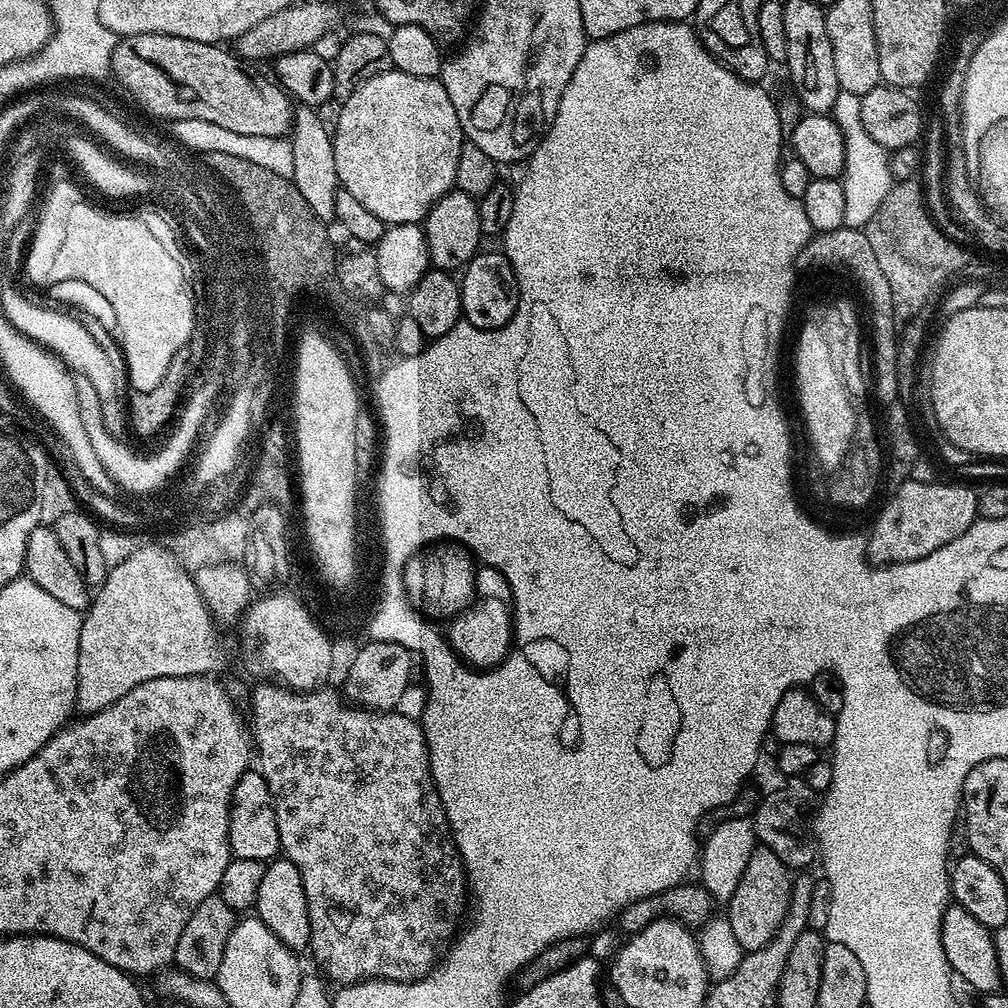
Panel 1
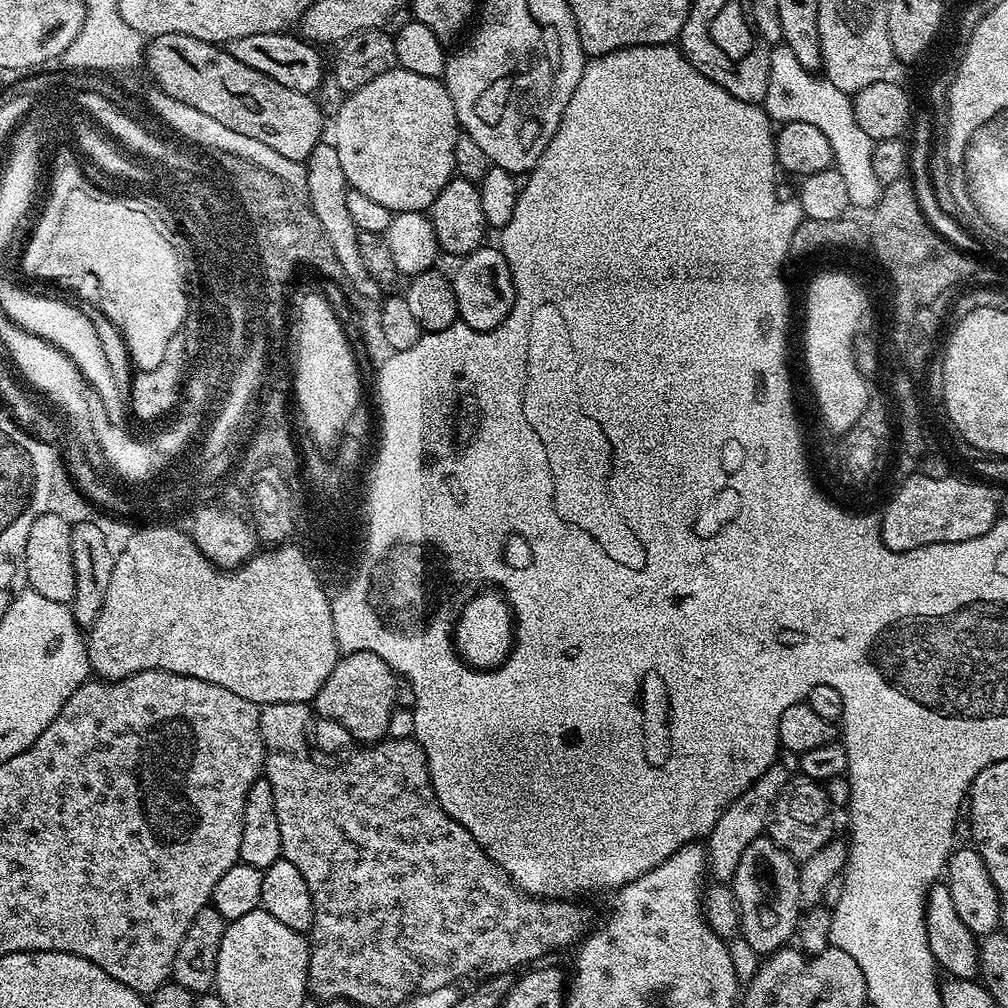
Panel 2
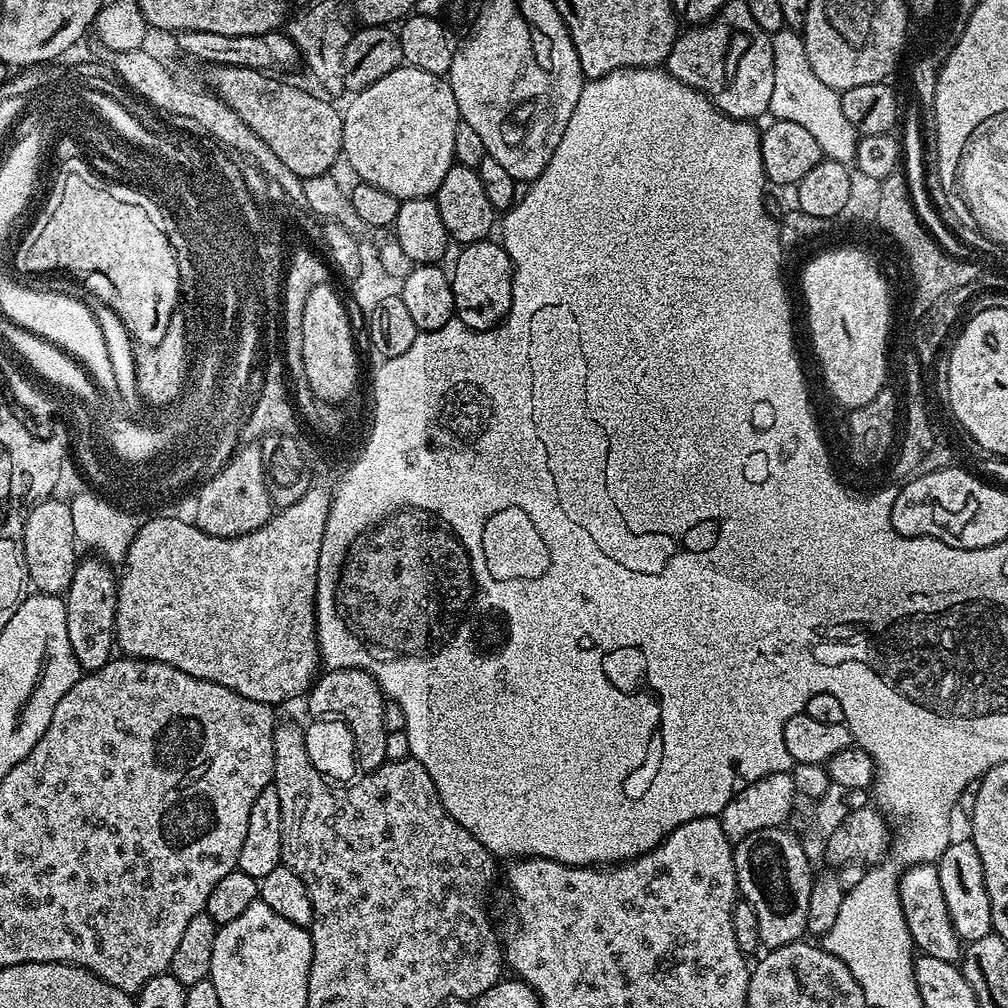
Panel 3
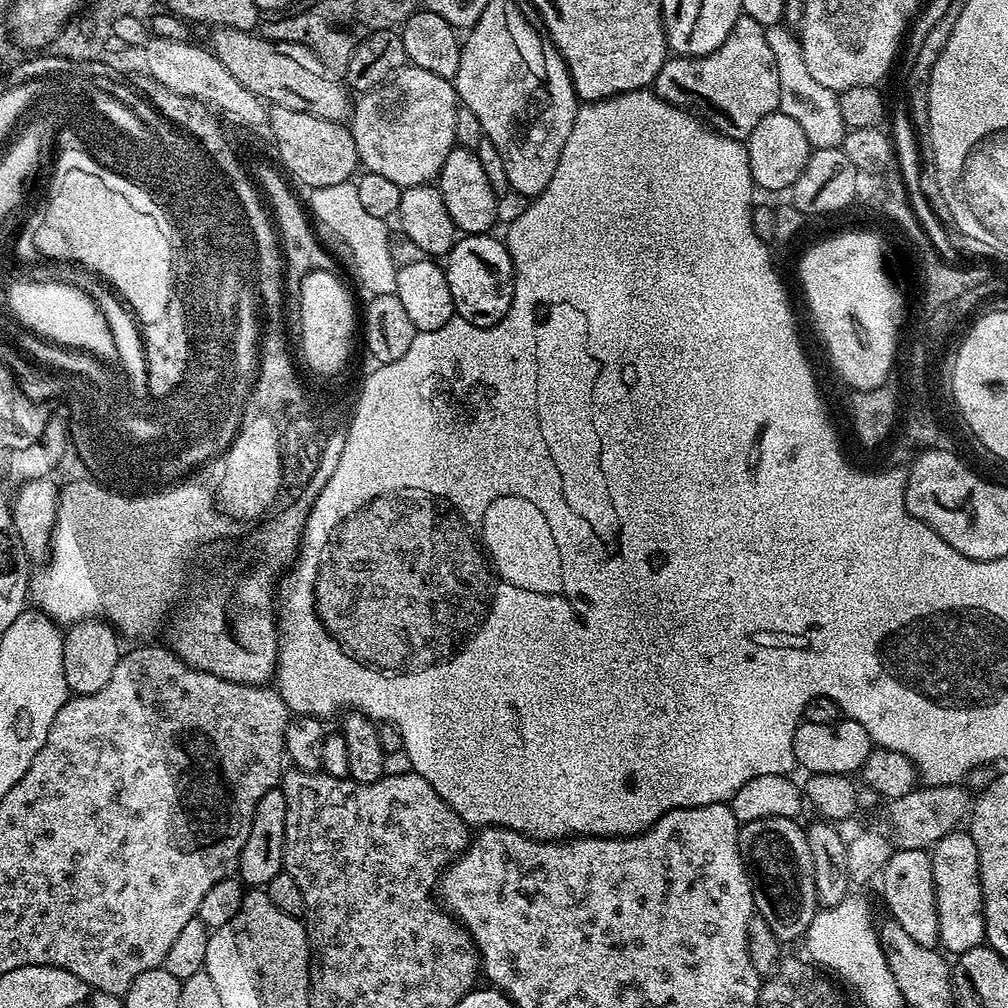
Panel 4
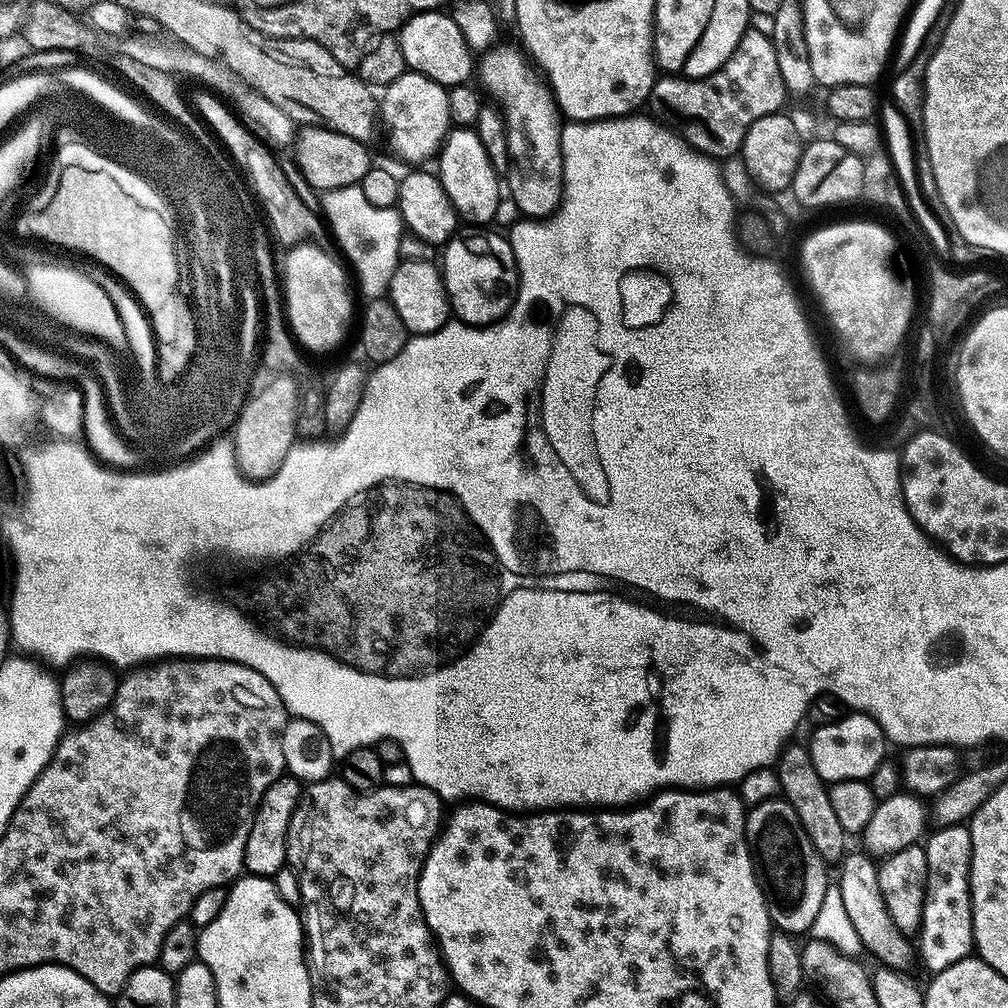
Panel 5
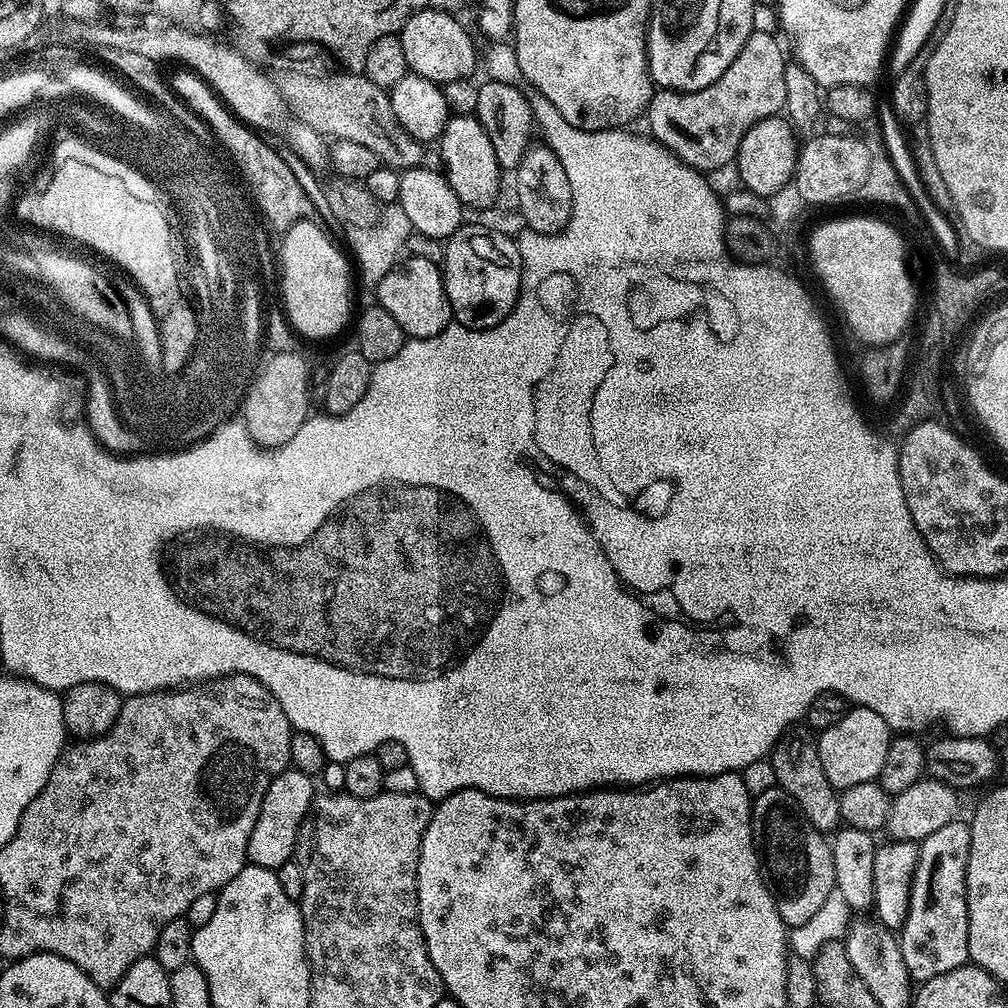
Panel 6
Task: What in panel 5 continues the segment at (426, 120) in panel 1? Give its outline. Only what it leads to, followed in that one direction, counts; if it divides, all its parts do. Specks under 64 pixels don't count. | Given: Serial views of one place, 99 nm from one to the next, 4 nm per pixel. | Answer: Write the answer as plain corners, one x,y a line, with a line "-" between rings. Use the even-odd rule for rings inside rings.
405,70
393,84
383,89
384,97
378,100
378,120
388,131
388,144
404,160
409,160
409,165
420,166
423,160
428,160
437,155
444,147
444,141
453,127
450,118
450,102
448,89
438,82
426,78
417,72

